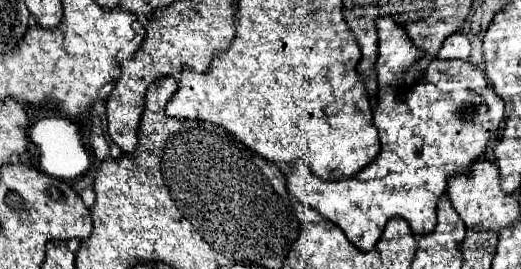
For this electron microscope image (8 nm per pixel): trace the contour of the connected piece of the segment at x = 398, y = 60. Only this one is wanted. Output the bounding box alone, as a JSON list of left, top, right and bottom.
[287,16,503,252]

